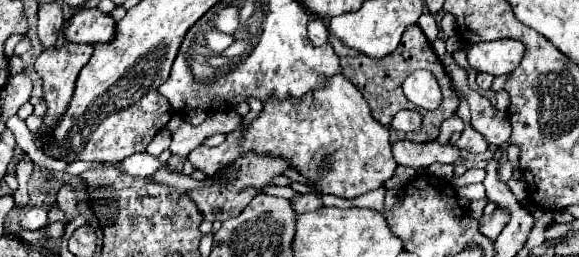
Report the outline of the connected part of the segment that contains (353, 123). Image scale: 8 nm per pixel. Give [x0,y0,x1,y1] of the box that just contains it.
[188,74,398,198]

